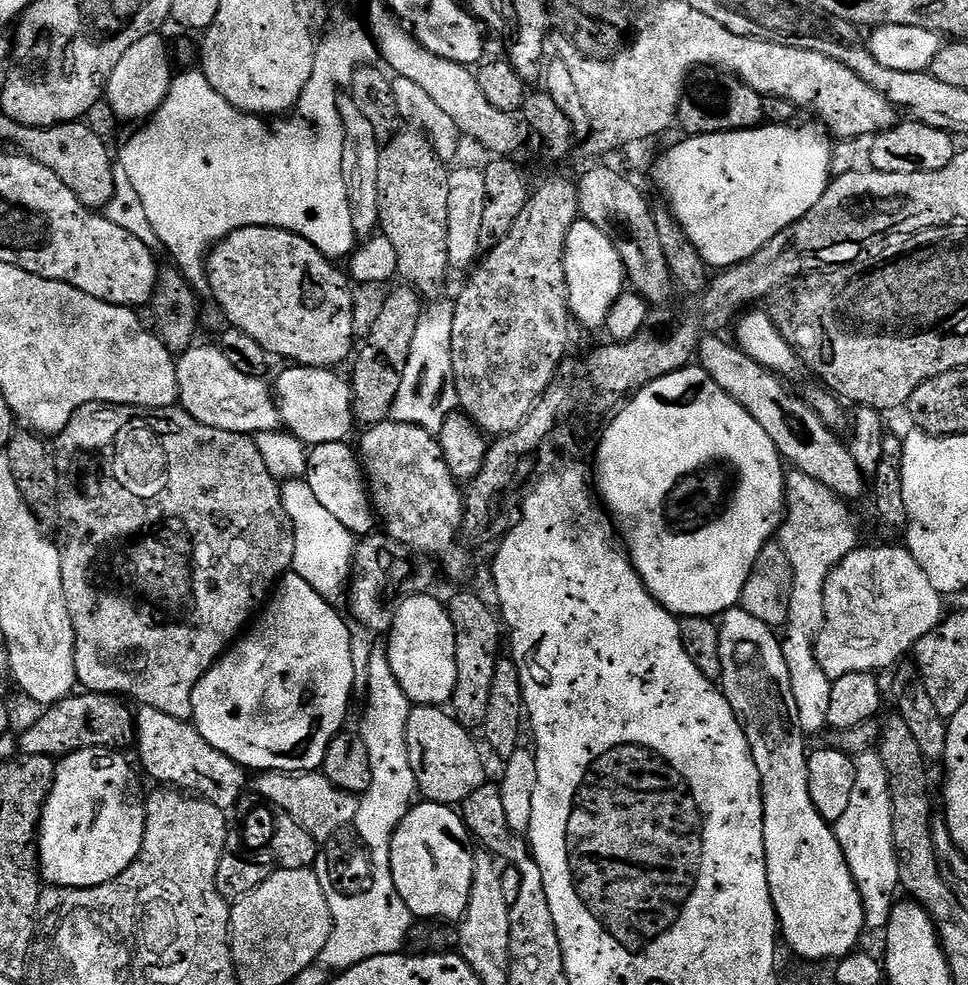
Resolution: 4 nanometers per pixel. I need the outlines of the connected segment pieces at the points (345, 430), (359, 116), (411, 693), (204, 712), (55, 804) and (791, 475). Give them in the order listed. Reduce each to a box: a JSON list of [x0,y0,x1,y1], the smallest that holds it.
[[274,366,354,446],[338,94,382,238],[386,595,458,706],[192,570,356,773],[40,748,146,888],[778,470,857,734]]

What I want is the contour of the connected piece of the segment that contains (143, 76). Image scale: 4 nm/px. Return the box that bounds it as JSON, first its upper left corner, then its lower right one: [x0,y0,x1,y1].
[106,34,174,121]

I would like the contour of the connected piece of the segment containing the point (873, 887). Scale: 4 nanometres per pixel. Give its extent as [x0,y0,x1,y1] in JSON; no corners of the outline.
[834,750,900,929]

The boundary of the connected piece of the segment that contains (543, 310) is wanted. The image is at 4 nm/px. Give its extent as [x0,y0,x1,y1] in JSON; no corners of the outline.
[452,176,579,438]

